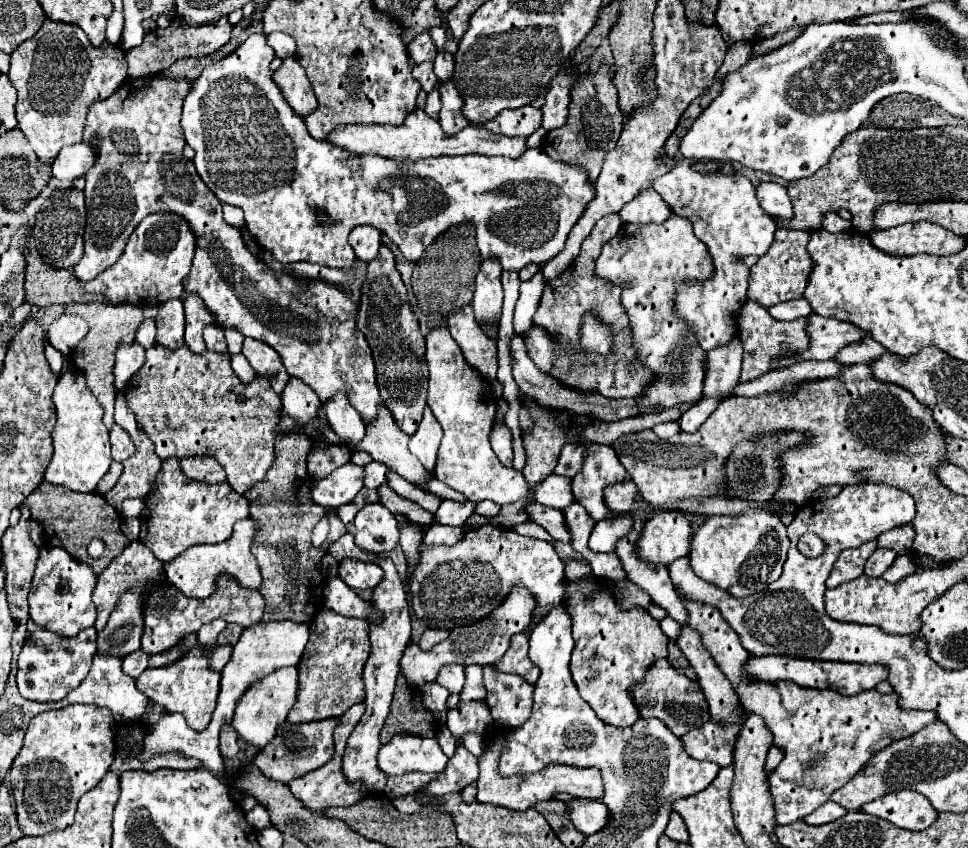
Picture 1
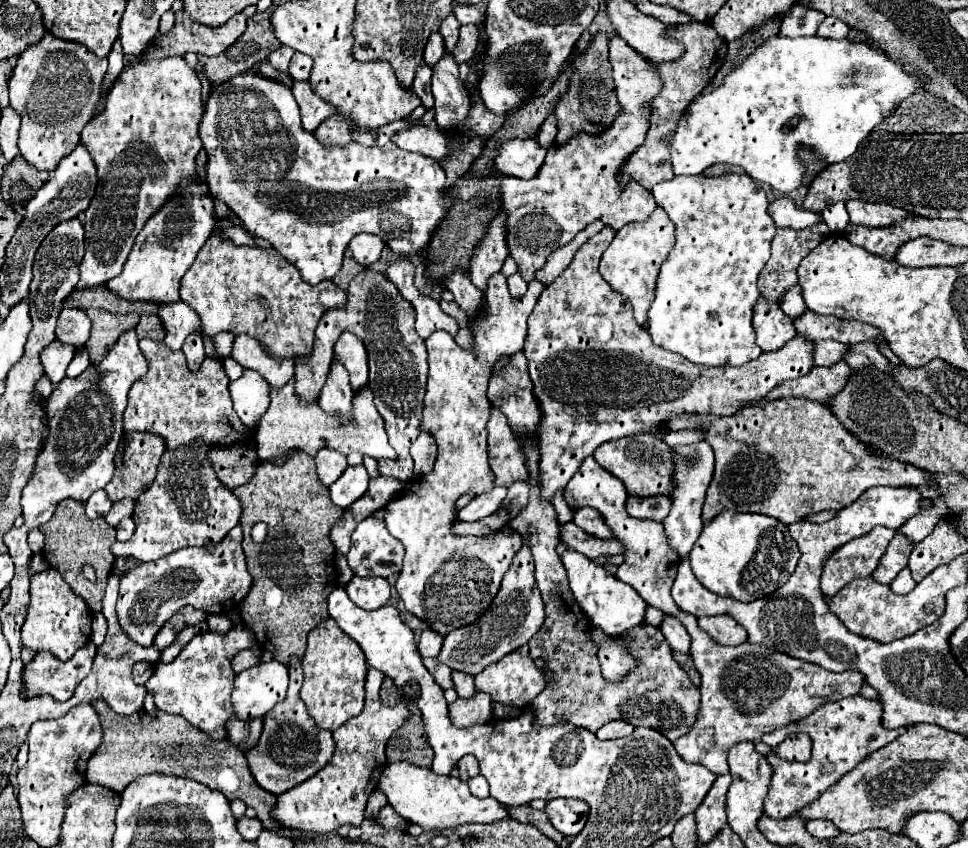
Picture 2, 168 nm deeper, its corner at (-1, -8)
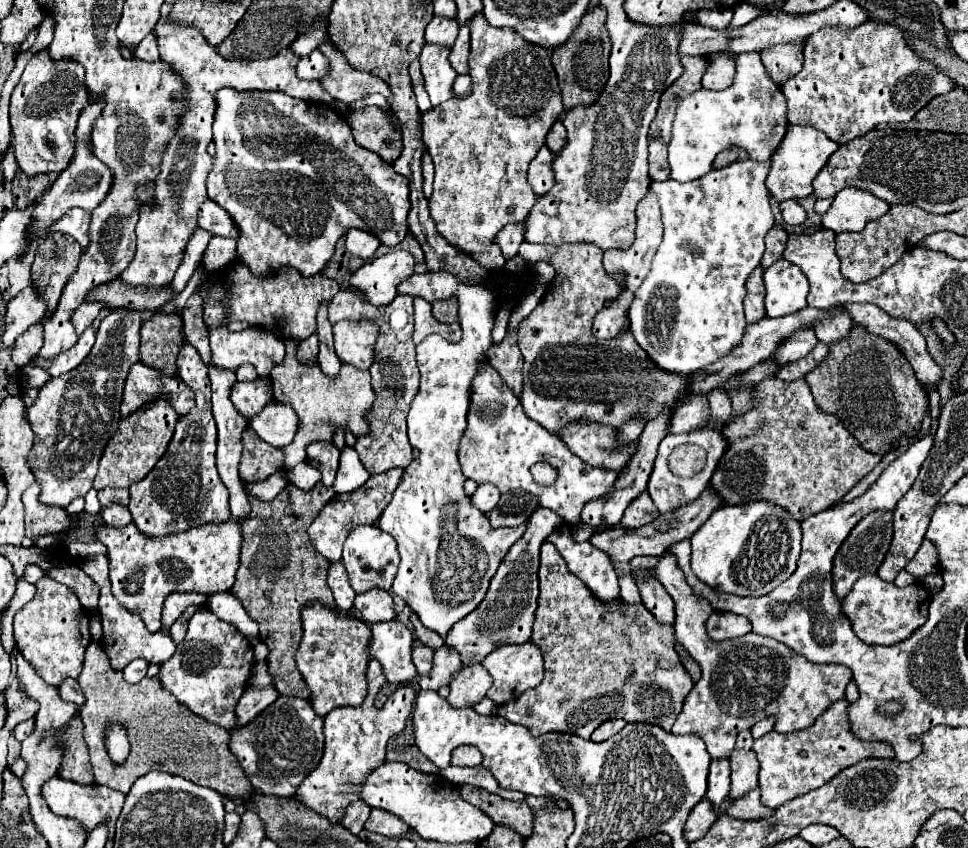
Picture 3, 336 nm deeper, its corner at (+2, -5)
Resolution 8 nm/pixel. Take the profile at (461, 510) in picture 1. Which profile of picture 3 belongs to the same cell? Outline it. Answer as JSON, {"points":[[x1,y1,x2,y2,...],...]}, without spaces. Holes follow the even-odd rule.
{"points":[[482,484,482,486,478,486,478,490,476,490,474,496,472,496,472,502,474,502,482,512,486,512,486,514,496,508,498,500,500,500,500,490,498,490,494,484]]}

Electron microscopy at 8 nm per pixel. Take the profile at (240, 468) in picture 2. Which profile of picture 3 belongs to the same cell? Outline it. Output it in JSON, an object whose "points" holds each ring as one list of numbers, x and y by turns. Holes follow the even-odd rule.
{"points":[[246,428,242,434,242,460,240,460,240,478,246,482,260,482,272,476,274,472,282,472,282,452,264,440,252,428]]}

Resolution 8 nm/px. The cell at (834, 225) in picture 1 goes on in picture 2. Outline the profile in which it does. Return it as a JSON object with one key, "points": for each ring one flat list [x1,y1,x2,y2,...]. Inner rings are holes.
{"points":[[781,197,769,203,769,215,777,227,791,227,791,229,805,229,817,223,823,223,821,213,809,213,799,209,793,199]]}

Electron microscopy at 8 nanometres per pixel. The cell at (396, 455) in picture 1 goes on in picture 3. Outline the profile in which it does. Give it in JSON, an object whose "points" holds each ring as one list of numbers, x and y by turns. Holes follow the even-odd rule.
{"points":[[284,340,286,344,286,360,282,360,282,364,276,364,274,370,270,372,270,380,272,380,272,388,274,388,274,400,282,402,282,404,290,404,296,414,300,416,300,426,298,426,298,434,294,438,292,444,284,446,284,468,294,468,298,462,304,462,306,458,306,446,314,440,330,440,334,436,334,428,342,426,344,430,352,430,352,434,358,438,362,434,366,434,368,430,368,422,364,418,364,412,370,410,372,402,374,402,374,390,372,390,372,382,370,382,370,372,368,370,358,370,352,364,342,362,342,368,338,372,338,376,334,376,334,380,330,380,330,376,326,376,318,364,304,364,296,360,296,352,298,352,298,340]]}

